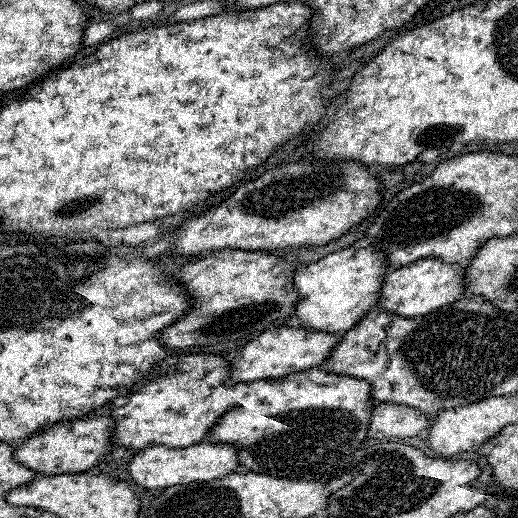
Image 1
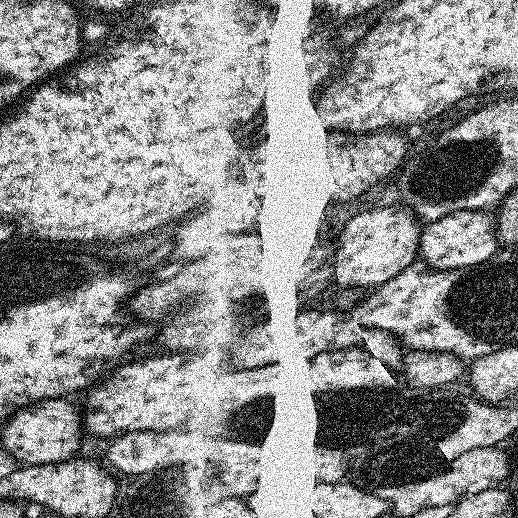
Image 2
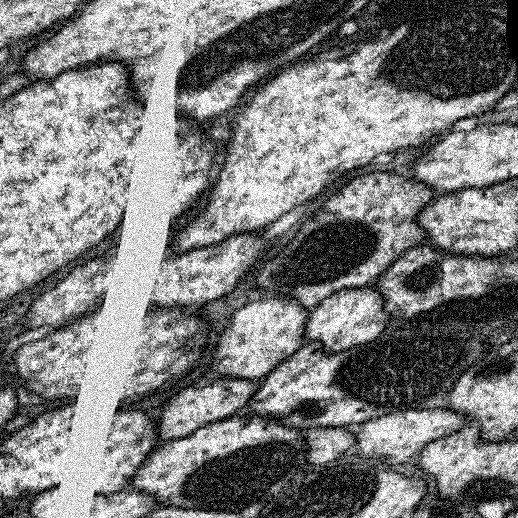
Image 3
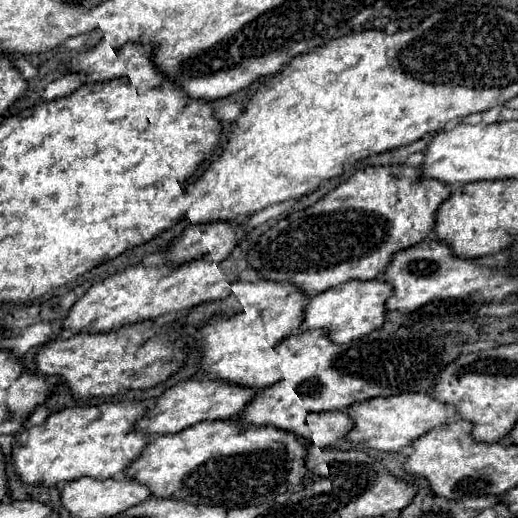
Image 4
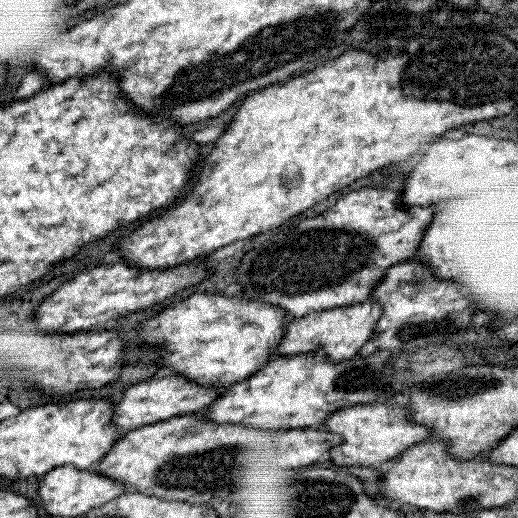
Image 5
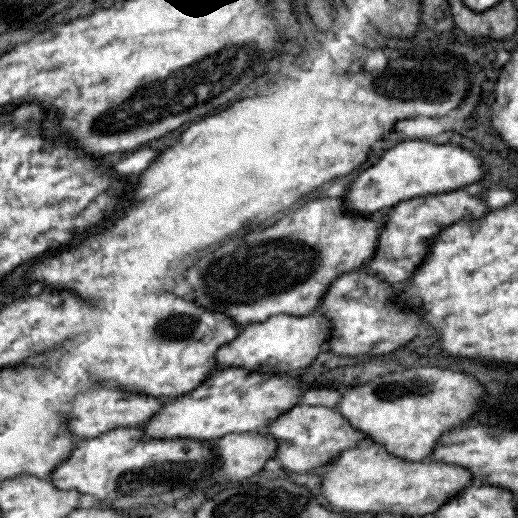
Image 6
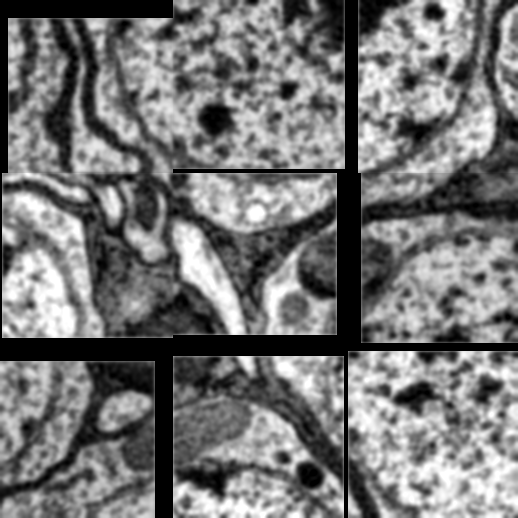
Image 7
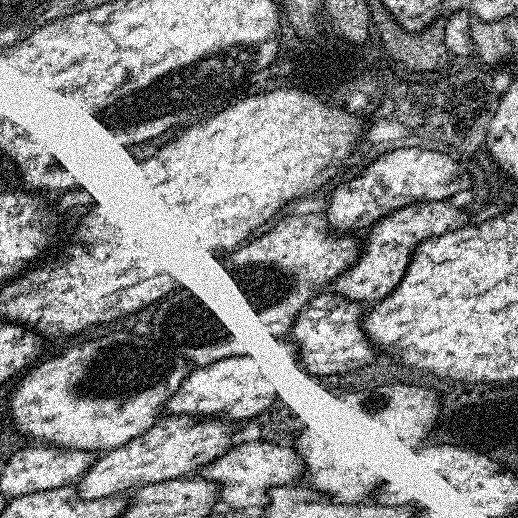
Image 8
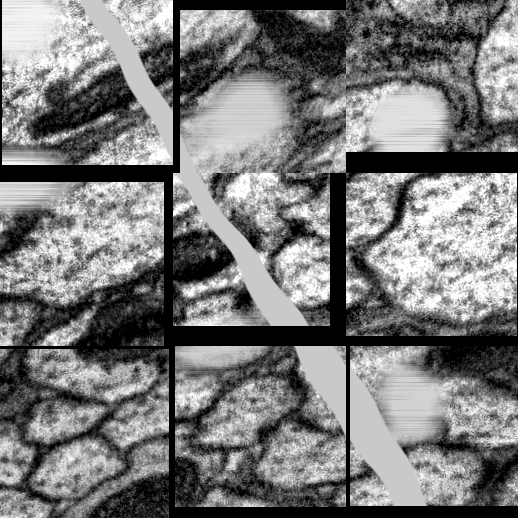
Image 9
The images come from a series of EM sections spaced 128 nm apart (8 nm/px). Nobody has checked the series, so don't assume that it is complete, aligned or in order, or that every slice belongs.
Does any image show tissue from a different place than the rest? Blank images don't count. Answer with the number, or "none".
7

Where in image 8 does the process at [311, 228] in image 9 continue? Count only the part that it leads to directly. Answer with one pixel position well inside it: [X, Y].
[389, 246]

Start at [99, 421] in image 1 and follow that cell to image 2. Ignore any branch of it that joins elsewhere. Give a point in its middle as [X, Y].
[52, 431]

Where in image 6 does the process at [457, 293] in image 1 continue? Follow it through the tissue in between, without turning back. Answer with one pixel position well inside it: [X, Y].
[284, 344]

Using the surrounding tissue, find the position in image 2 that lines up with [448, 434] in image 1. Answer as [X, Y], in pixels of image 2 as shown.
[511, 377]

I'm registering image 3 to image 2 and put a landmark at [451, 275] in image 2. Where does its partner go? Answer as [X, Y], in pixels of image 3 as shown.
[359, 344]

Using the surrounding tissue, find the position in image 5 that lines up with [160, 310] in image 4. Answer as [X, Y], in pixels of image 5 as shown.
[153, 296]

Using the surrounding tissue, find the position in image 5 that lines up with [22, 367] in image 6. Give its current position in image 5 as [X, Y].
[62, 348]

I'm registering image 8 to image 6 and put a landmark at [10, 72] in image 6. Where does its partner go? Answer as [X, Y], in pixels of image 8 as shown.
[30, 59]

